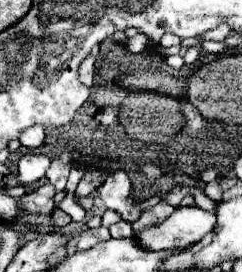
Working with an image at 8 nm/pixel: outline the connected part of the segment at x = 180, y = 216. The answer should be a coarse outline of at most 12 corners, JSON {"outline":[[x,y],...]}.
{"outline":[[176,207],[134,237],[148,249],[186,247],[216,227],[216,213]]}

